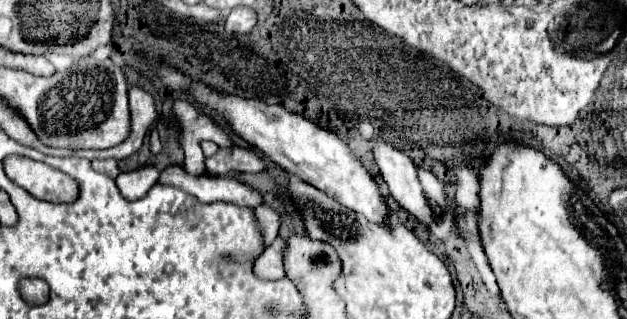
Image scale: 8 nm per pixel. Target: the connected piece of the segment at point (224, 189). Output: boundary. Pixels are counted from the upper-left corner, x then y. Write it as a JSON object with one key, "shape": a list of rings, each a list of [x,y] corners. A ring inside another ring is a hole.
{"shape":[[[180,166],[166,168],[160,178],[160,184],[172,184],[182,188],[184,192],[198,198],[202,204],[212,202],[228,202],[236,206],[248,206],[254,208],[262,202],[260,192],[248,188],[246,184],[240,184],[234,178],[210,178],[210,176],[192,176]]]}

